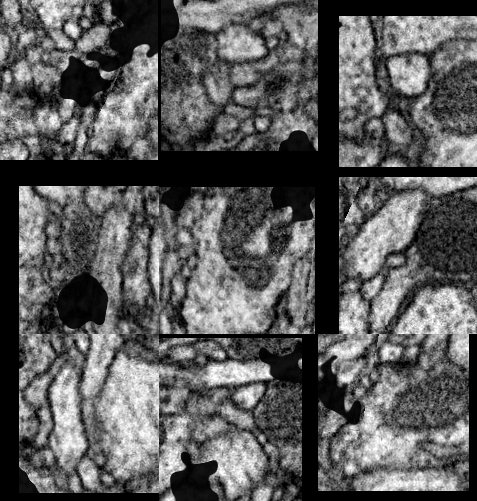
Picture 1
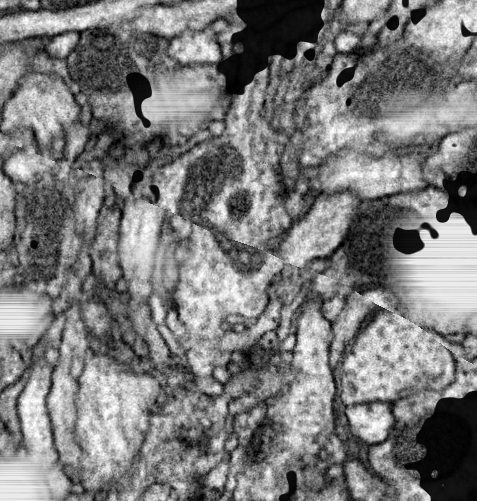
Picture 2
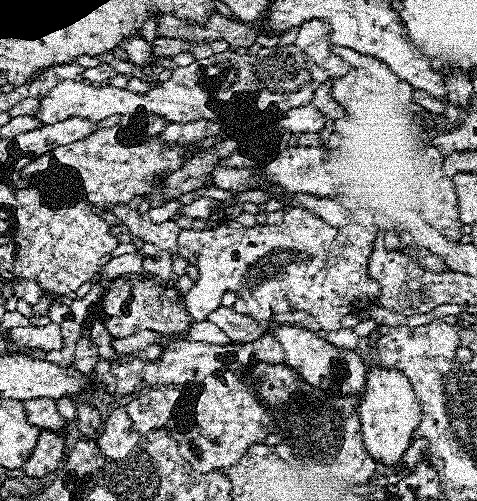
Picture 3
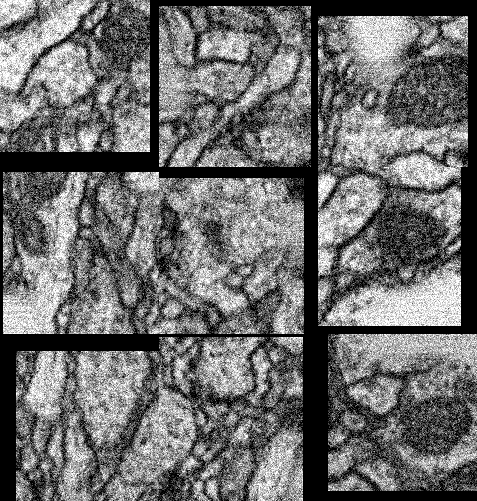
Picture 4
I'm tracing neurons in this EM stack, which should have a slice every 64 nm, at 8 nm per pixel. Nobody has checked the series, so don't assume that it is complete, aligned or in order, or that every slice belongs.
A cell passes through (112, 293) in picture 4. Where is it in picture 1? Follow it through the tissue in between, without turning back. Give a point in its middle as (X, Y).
(140, 407)

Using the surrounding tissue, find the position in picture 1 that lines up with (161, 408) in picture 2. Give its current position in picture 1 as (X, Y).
(12, 64)

